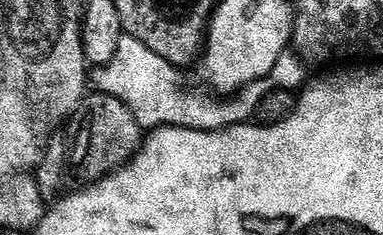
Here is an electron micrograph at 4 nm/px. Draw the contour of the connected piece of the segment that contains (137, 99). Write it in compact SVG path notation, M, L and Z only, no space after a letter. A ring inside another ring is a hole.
M122 35L119 39L119 48L106 65L100 66L97 73L92 74L91 81L95 84L96 92L106 93L119 99L135 115L141 124L142 130L152 131L162 127L174 129L194 129L195 131L219 131L230 129L233 125L244 125L256 114L259 103L272 89L287 89L297 91L306 84L305 65L296 52L287 51L271 67L269 75L261 81L246 85L244 89L222 99L220 96L208 97L205 93L196 93L188 89L181 82L182 70L176 65L167 63L155 51L143 47L139 39Z

